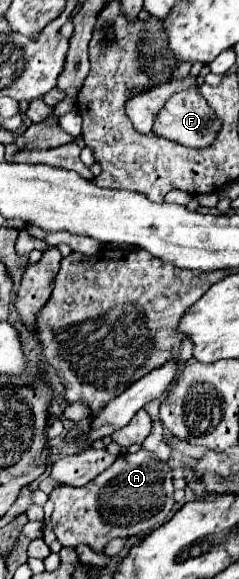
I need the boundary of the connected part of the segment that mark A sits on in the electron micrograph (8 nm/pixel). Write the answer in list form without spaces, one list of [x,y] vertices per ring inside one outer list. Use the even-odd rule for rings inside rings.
[[[140,450],[136,454],[122,454],[108,470],[104,470],[100,476],[96,476],[92,482],[88,482],[82,488],[74,486],[60,486],[50,494],[50,500],[54,502],[52,512],[52,528],[56,538],[62,546],[78,546],[86,544],[94,552],[102,552],[104,546],[112,538],[130,538],[138,534],[148,534],[162,526],[168,518],[168,514],[174,508],[174,484],[172,484],[172,470],[166,462],[160,462],[154,458],[154,454]]]

